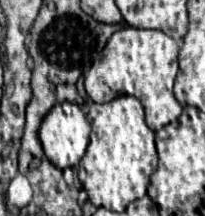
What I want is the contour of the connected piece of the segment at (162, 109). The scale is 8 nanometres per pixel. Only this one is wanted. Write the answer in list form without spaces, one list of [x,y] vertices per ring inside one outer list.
[[[126,27],[116,31],[108,39],[102,55],[84,75],[84,87],[88,97],[96,103],[108,103],[120,95],[134,95],[146,111],[146,125],[152,131],[158,131],[164,125],[178,119],[178,115],[182,113],[182,105],[176,101],[172,93],[176,73],[178,43],[172,37],[168,37],[162,31]]]

